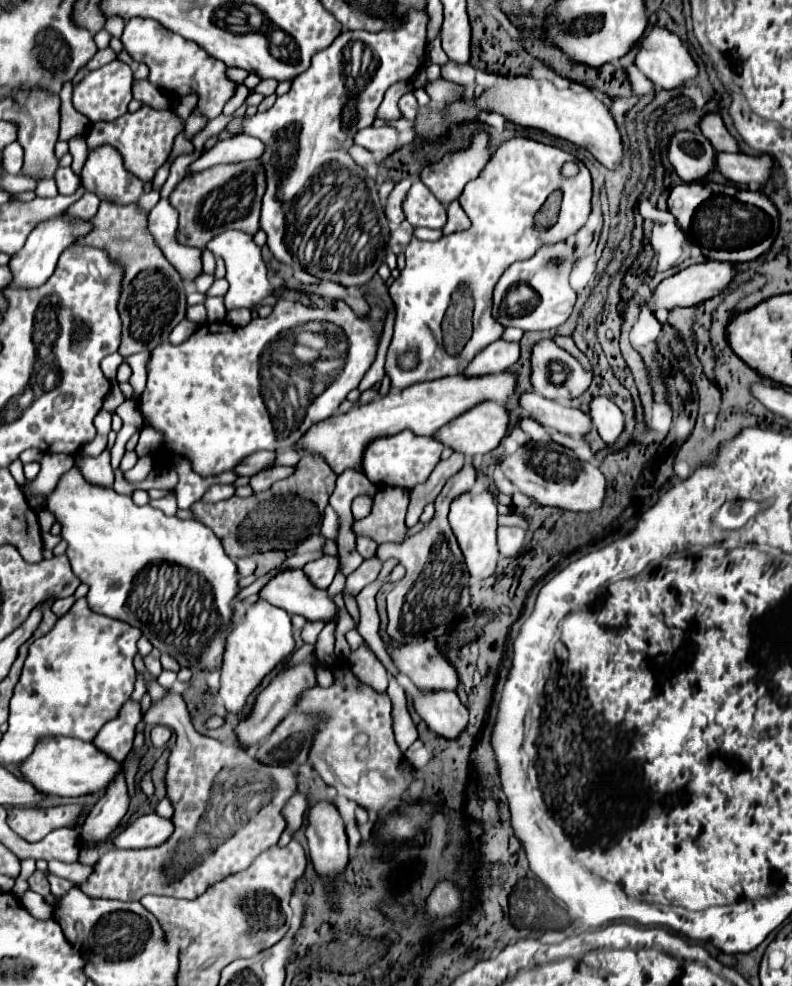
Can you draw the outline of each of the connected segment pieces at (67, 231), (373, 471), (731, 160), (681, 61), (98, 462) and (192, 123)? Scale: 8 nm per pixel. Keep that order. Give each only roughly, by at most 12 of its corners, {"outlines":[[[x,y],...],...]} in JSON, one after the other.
{"outlines":[[[41,222],[11,256],[7,288],[43,286],[87,222]],[[411,430],[367,444],[373,484],[413,490],[443,444]],[[717,154],[725,178],[767,186],[773,158]],[[655,28],[635,64],[655,86],[677,90],[699,66],[679,36]],[[109,450],[75,460],[83,478],[95,486],[113,486]],[[191,114],[185,122],[185,134],[191,140],[207,120]]]}

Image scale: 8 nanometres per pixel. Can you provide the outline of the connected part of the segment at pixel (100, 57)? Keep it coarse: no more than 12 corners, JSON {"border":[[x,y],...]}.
{"border":[[111,48],[97,50],[95,58],[87,64],[89,70],[109,64],[115,60]]}

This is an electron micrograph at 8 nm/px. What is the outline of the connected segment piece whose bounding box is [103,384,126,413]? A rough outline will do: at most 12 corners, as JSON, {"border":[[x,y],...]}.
{"border":[[118,384],[111,387],[103,408],[114,413],[126,399]]}

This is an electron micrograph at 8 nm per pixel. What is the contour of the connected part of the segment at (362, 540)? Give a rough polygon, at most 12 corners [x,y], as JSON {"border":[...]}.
{"border":[[357,536],[356,550],[365,558],[376,554],[371,538]]}

